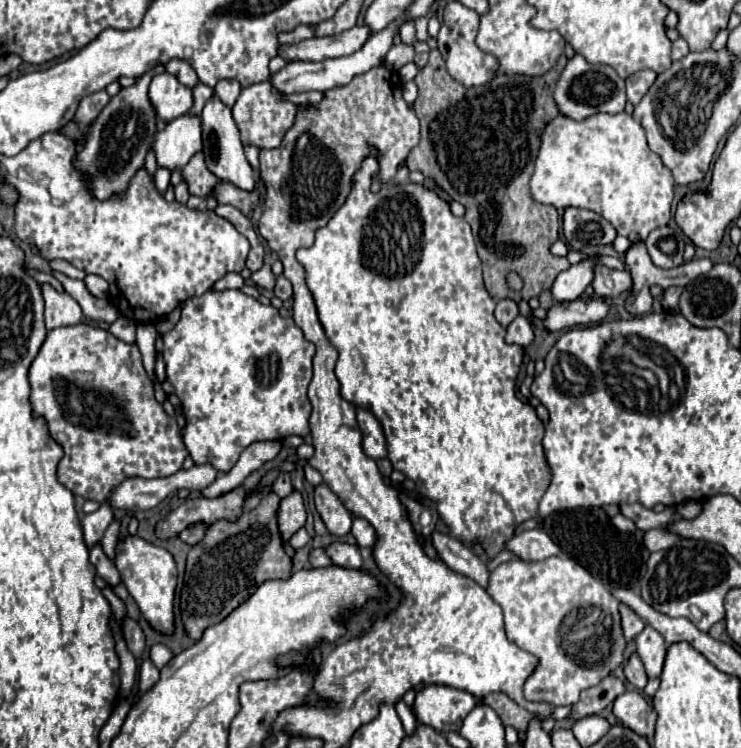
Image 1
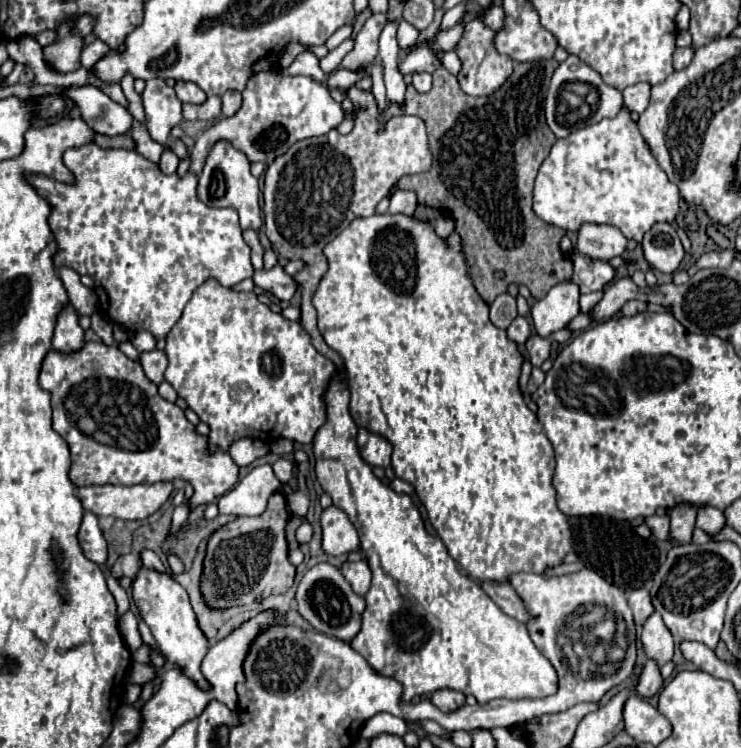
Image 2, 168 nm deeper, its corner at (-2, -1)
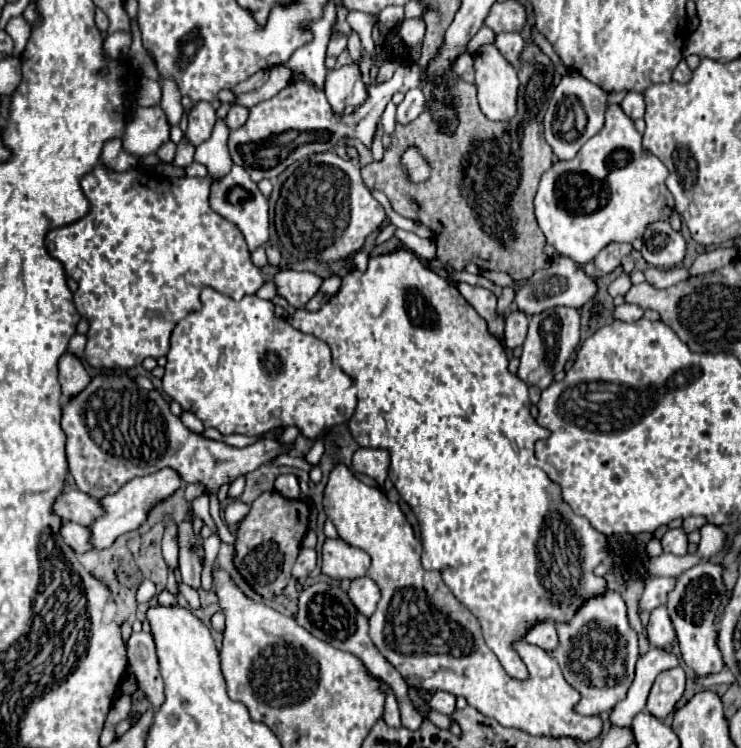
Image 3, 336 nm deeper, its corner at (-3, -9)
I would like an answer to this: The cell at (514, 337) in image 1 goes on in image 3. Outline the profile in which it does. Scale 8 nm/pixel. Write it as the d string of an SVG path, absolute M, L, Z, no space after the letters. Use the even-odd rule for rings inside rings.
M510 312L510 316L506 318L506 334L504 334L504 342L508 348L516 348L522 346L524 338L528 332L528 318L522 312Z

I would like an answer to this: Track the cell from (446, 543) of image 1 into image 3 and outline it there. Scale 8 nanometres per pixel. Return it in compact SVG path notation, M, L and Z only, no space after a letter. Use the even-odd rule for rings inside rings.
M540 622L528 630L526 642L534 644L546 652L552 652L558 646L558 632L552 622Z

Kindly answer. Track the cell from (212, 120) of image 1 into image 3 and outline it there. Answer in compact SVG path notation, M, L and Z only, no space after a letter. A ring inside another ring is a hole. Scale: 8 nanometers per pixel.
M232 166L230 174L226 174L222 180L218 182L212 182L212 194L210 194L210 206L214 212L218 212L222 218L234 222L238 226L238 230L242 232L250 252L254 252L256 248L260 248L268 238L270 238L270 216L268 216L268 200L266 196L258 190L256 182L250 180L248 172L242 168L242 166ZM236 188L242 188L246 192L250 192L250 198L230 198L232 196L232 190Z

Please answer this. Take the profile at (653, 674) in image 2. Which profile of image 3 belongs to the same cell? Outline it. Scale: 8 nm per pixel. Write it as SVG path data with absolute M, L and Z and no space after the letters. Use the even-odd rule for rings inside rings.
M682 668L662 672L650 690L646 710L658 720L664 720L668 714L674 712L676 702L682 698L684 690L686 690L686 674Z

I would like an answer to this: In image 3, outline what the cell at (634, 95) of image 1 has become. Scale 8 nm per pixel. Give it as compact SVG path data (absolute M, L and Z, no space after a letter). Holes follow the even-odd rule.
M628 92L620 106L622 106L622 110L624 110L632 120L644 118L646 104L644 104L644 98L642 98L642 94L640 94L640 92Z

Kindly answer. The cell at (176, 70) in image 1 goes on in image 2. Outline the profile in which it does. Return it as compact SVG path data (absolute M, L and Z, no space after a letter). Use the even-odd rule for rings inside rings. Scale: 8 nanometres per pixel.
M177 80L175 82L175 92L177 92L177 98L181 102L193 102L193 104L201 104L205 102L207 94L201 92L201 88L197 88L197 84L193 84L191 80Z

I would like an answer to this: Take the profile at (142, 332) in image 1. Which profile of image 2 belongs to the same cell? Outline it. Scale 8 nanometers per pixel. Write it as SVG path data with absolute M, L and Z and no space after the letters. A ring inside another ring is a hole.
M143 330L143 332L135 332L131 336L131 344L139 350L139 352L145 352L145 350L153 350L155 348L155 338L151 332Z

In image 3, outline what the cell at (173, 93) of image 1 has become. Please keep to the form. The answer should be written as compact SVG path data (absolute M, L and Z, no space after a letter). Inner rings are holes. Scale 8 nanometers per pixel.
M138 106L122 136L122 146L132 156L148 156L154 154L168 140L170 140L170 124L162 108Z

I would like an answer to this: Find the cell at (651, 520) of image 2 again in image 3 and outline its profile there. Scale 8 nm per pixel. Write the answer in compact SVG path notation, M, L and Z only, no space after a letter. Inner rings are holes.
M682 528L678 530L668 530L662 538L662 548L668 554L676 554L676 556L684 556L688 554L688 536Z

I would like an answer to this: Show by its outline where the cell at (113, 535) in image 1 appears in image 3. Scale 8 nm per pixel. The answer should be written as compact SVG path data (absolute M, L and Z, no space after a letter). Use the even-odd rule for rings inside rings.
M144 580L144 582L140 584L140 588L138 588L136 600L138 600L138 602L150 602L150 598L154 598L154 596L156 596L156 588L154 588L154 584L148 582L148 580Z

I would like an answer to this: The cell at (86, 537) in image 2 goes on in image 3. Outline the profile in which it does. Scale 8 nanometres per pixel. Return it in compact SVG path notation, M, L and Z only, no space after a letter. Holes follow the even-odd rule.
M62 522L60 536L64 538L64 542L66 542L76 554L84 554L86 550L90 550L90 530L88 530L86 526L82 526L82 524Z

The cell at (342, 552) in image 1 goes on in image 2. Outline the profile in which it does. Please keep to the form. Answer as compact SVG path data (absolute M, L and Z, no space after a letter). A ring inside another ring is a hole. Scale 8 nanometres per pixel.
M365 560L343 562L341 572L343 572L343 576L347 578L347 582L353 586L353 590L359 596L365 596L367 594L369 586L371 586L371 570L369 570L369 566L367 566Z

